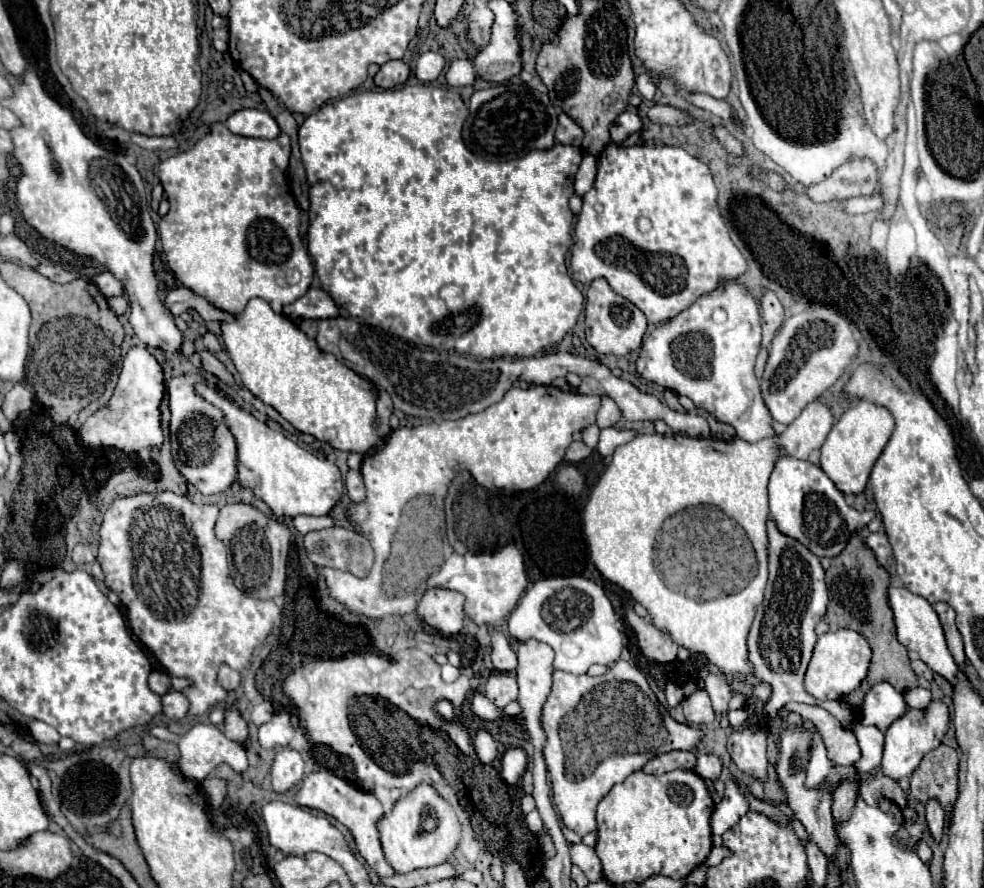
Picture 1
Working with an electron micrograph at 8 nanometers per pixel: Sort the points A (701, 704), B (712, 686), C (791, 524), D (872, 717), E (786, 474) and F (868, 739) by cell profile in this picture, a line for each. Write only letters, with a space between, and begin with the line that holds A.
A
B
C E
D
F

